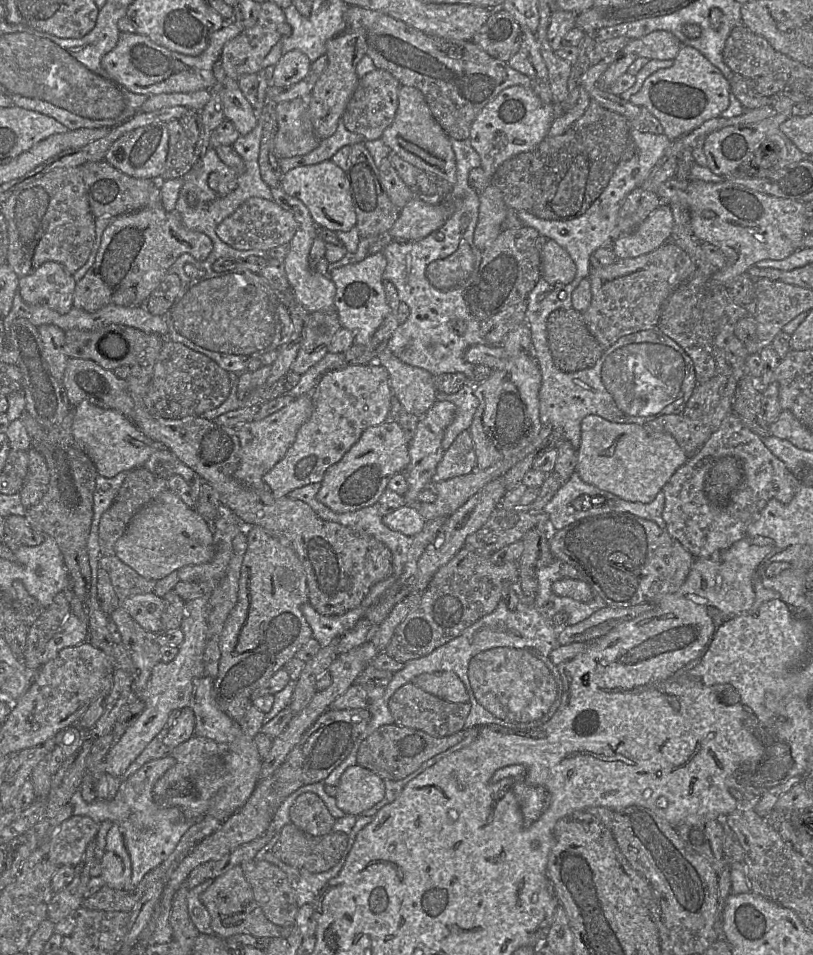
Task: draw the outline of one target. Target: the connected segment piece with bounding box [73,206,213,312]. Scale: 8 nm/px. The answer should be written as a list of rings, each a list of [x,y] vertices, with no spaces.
[[[162,206],[143,207],[139,210],[116,216],[104,230],[95,262],[83,278],[76,283],[73,307],[94,312],[108,304],[123,307],[145,306],[145,303],[160,284],[169,267],[176,259],[188,253],[198,261],[204,261],[213,249],[209,236],[202,232],[188,229],[178,212],[166,211]]]

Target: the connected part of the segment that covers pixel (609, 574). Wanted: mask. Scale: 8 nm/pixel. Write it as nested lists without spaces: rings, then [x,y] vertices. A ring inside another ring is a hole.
[[[607,513],[576,521],[554,531],[549,538],[549,547],[554,559],[574,566],[591,586],[594,595],[598,594],[610,607],[630,607],[657,601],[677,591],[694,562],[694,556],[672,538],[666,529],[631,513]]]

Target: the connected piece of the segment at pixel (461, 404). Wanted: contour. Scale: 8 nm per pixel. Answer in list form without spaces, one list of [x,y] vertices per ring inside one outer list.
[[[465,384],[454,394],[436,392],[436,401],[450,401],[456,407],[454,420],[446,428],[442,440],[444,451],[450,448],[458,434],[469,430],[473,422],[474,414],[479,406],[479,401],[473,393],[474,388],[470,384]]]

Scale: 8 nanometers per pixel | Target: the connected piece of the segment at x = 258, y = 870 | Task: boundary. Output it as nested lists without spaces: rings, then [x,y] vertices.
[[[256,859],[242,862],[240,867],[267,919],[280,927],[295,923],[299,907],[285,872]]]

